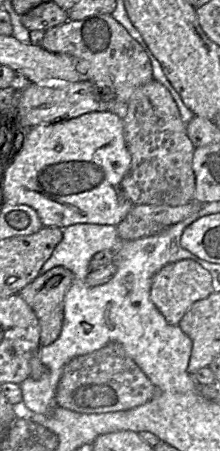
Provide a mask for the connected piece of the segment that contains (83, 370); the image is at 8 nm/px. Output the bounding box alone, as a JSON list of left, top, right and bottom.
[56,343,157,414]

